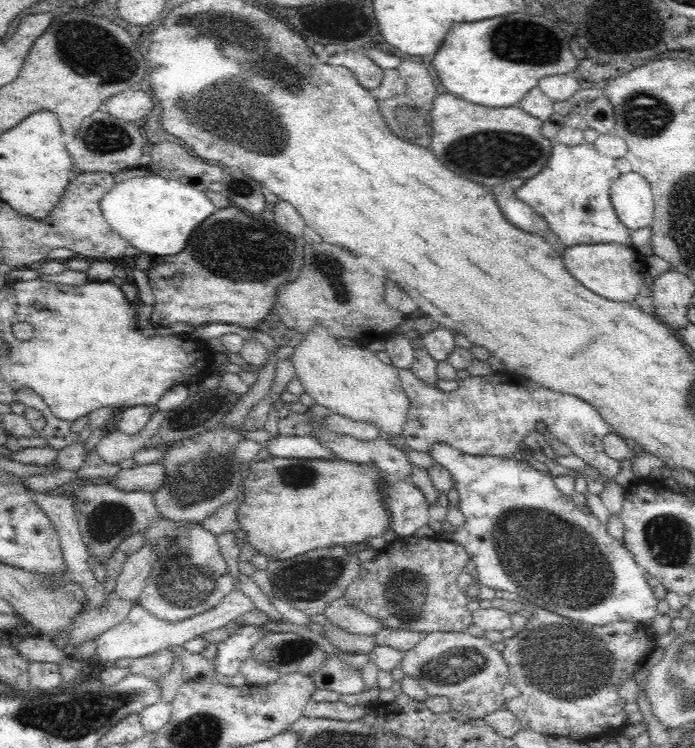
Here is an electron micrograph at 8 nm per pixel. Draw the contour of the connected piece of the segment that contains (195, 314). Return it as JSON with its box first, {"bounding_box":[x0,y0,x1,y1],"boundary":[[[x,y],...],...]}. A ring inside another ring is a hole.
{"bounding_box":[148,208,294,330],"boundary":[[[240,208],[217,209],[209,215],[188,238],[180,254],[174,256],[152,256],[148,268],[149,286],[155,296],[152,321],[169,327],[174,322],[186,322],[198,328],[210,323],[234,324],[247,330],[256,330],[262,318],[274,306],[276,288],[290,276],[294,262],[294,242],[274,228],[266,228],[264,222],[254,220],[251,214],[244,214]]]}

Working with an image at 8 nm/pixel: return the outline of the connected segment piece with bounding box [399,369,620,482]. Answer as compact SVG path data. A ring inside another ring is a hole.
M399 369L399 377L401 383L403 384L405 393L408 397L408 402L410 406L408 406L408 414L406 414L406 422L404 422L404 426L402 426L402 434L404 435L407 446L413 448L414 450L422 451L428 453L430 450L430 446L434 444L434 442L445 442L458 450L464 452L464 454L474 454L476 456L505 456L506 458L511 458L514 452L519 451L519 444L522 442L522 439L526 434L530 431L535 430L536 422L543 422L548 430L558 439L561 440L566 446L571 448L571 451L576 456L579 456L584 460L586 465L593 466L608 480L614 481L614 478L620 473L620 464L617 460L614 460L606 454L603 447L603 440L606 434L611 433L613 430L613 426L608 424L604 417L596 410L595 406L592 406L589 402L585 400L580 400L580 398L576 398L576 396L570 396L570 394L556 394L556 392L552 392L552 390L544 388L540 386L537 382L531 381L530 379L524 379L522 377L518 377L512 372L493 372L491 374L485 376L472 376L470 375L466 379L459 381L459 386L456 390L452 392L446 392L438 387L432 387L424 381L420 381L414 373L412 373L411 369Z

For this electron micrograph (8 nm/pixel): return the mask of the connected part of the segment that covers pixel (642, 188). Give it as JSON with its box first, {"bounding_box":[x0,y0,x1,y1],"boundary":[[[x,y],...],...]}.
{"bounding_box":[609,171,655,232],"boundary":[[[634,171],[621,174],[613,182],[609,194],[617,218],[629,232],[652,223],[655,203],[651,187],[642,175]]]}

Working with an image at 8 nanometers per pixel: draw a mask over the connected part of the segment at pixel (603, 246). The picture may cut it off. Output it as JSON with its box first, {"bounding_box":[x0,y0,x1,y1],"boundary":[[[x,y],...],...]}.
{"bounding_box":[562,242,646,305],"boundary":[[[620,242],[583,243],[570,246],[562,257],[568,273],[598,296],[614,302],[635,305],[635,298],[644,285],[642,273],[646,271],[642,257],[634,247]]]}

